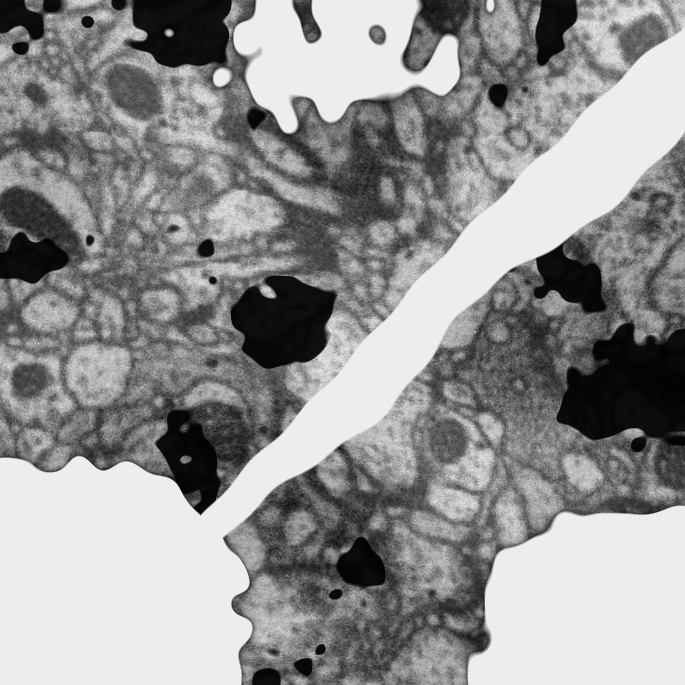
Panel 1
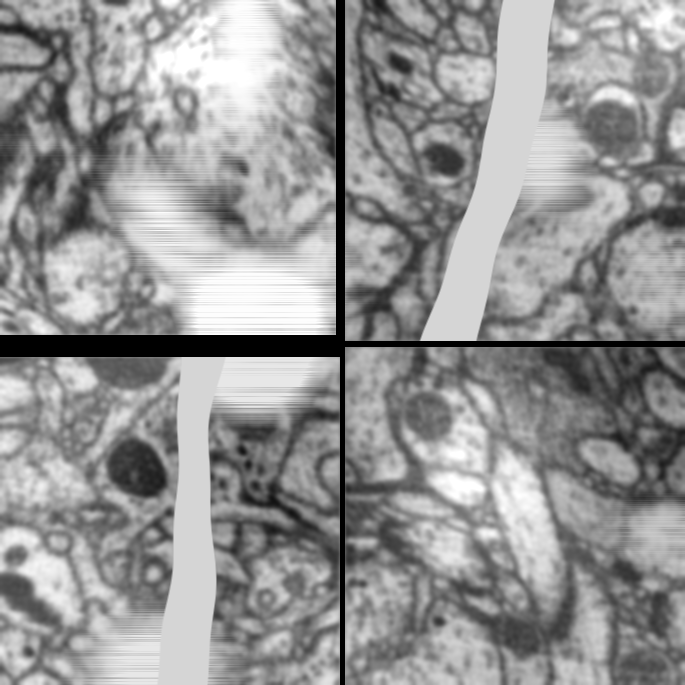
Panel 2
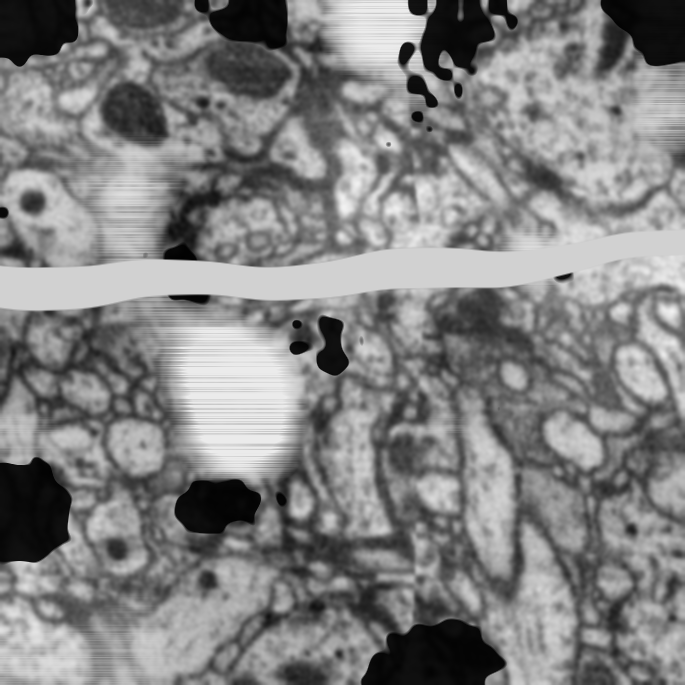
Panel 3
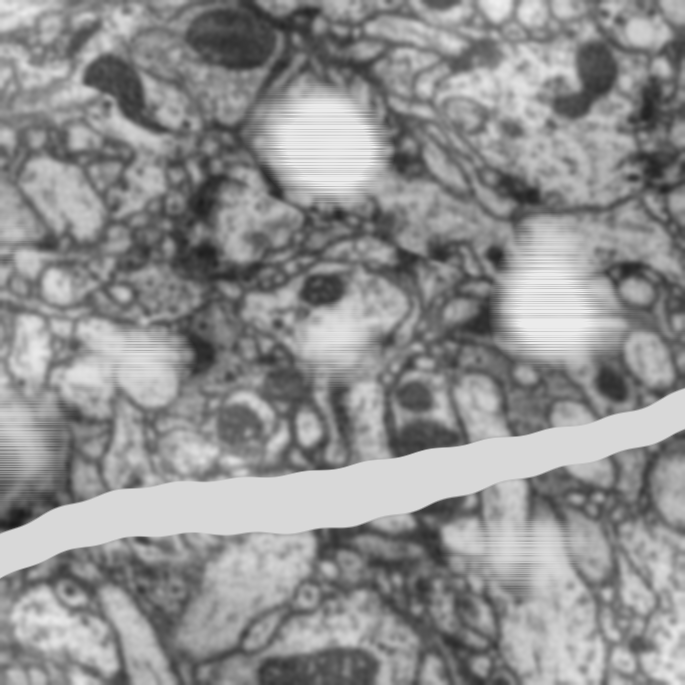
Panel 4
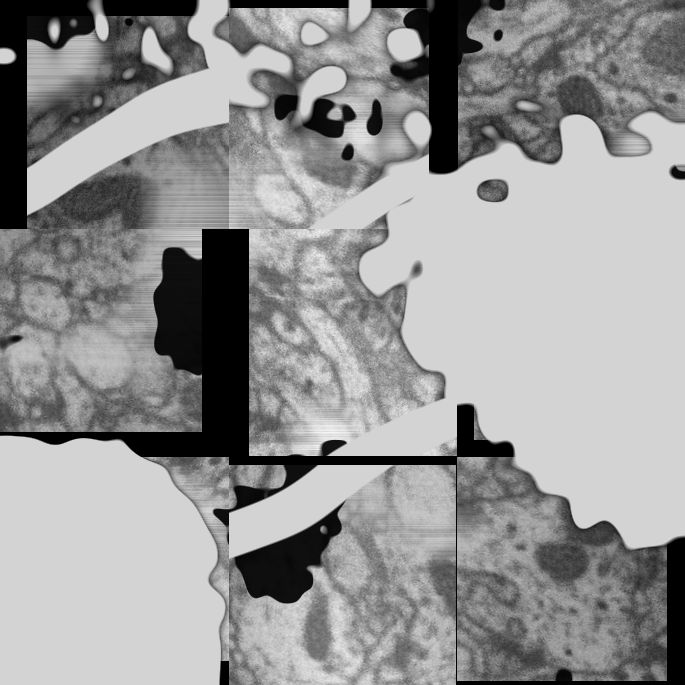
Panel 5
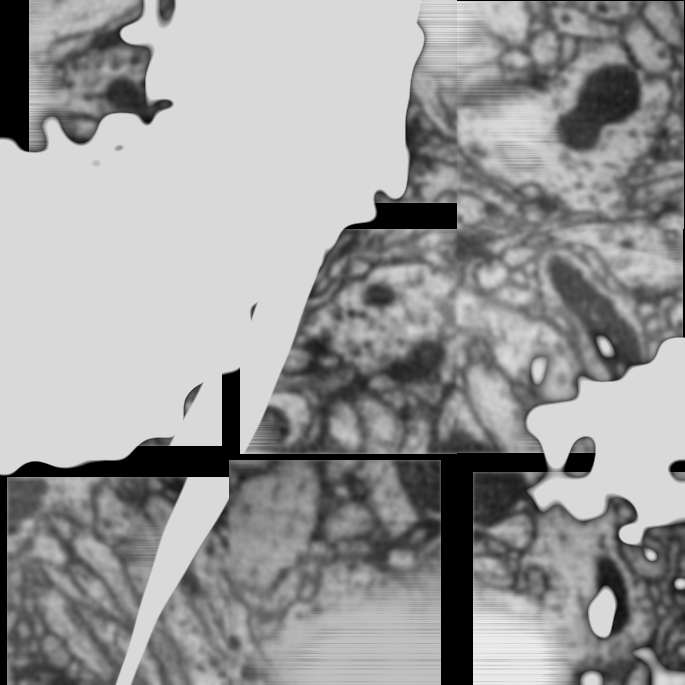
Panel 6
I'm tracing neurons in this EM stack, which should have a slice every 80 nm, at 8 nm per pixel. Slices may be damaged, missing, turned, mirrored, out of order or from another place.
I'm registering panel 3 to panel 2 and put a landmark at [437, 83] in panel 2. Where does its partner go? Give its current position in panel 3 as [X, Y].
[108, 456]

